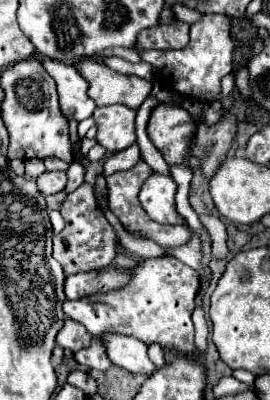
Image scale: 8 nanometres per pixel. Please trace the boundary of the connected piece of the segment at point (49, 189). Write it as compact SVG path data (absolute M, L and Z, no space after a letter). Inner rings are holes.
M45 171L43 175L37 177L37 187L39 187L39 193L41 195L55 195L59 191L65 189L65 183L67 183L67 175L61 173L61 171Z

